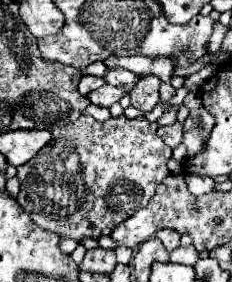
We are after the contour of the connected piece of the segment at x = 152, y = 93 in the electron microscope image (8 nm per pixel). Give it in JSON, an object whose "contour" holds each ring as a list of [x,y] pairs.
{"contour":[[[155,75],[141,77],[138,85],[132,89],[132,105],[142,111],[152,111],[158,105],[158,87],[162,81]]]}

